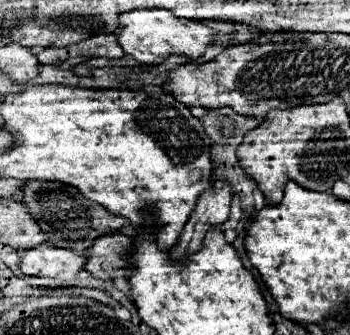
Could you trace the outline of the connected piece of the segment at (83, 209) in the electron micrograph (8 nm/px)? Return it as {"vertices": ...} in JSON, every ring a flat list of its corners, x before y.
{"vertices":[[34,181,24,187,26,193,22,193,22,199,26,203,26,209,34,215,42,231,50,237,50,243,54,247,64,247,72,251,86,251,92,247,92,243,100,235,110,235,116,231,122,231,126,225,124,217,108,213,102,205,94,205,88,199,84,199,74,187,60,185,54,181]]}

